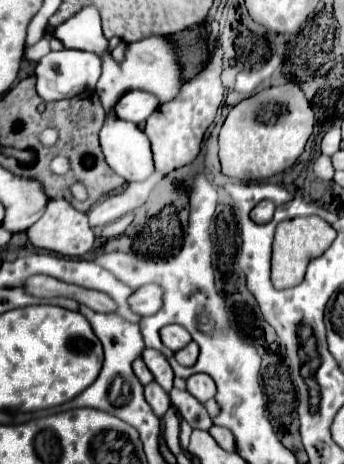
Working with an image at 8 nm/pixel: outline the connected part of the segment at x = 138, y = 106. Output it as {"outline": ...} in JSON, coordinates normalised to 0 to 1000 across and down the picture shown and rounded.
{"outline":[[[381,196],[346,213],[346,222],[334,226],[334,248],[358,261],[381,261],[410,274],[451,235],[456,235],[451,205],[416,196]]]}

